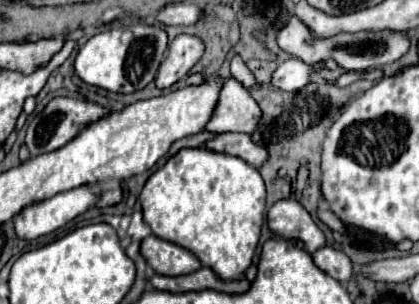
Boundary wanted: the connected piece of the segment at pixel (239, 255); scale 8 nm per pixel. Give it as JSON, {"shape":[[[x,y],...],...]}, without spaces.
{"shape":[[[207,147],[181,149],[147,179],[139,201],[153,235],[189,249],[221,279],[241,279],[251,265],[265,215],[265,183],[247,161]]]}

